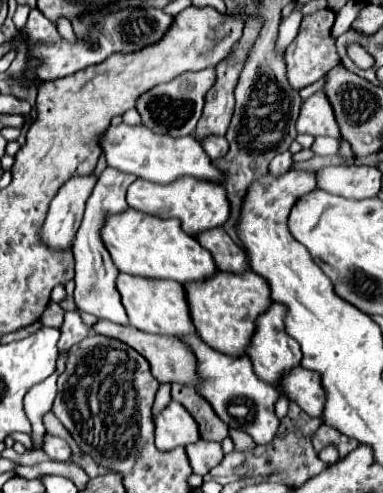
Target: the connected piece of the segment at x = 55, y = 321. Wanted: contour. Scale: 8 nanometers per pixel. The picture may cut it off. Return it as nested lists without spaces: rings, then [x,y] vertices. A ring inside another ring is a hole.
[[[49,303],[47,305],[47,309],[45,309],[45,315],[41,317],[41,321],[39,323],[43,323],[45,327],[55,327],[55,329],[59,329],[61,327],[61,323],[63,323],[63,309],[57,305],[57,303]]]

